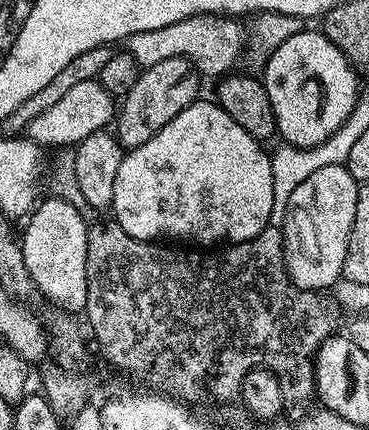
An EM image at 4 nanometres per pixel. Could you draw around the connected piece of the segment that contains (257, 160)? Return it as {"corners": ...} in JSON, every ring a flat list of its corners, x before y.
{"corners":[[198,99,186,107,186,111,174,115,154,139,146,139,142,147,129,149,121,156,110,213,126,235,153,243,161,239,172,243,201,241,204,244,201,246,212,247,217,243,249,241,269,228,270,211,274,207,274,175,269,150,264,150,261,142,234,123,215,100,204,100]]}

